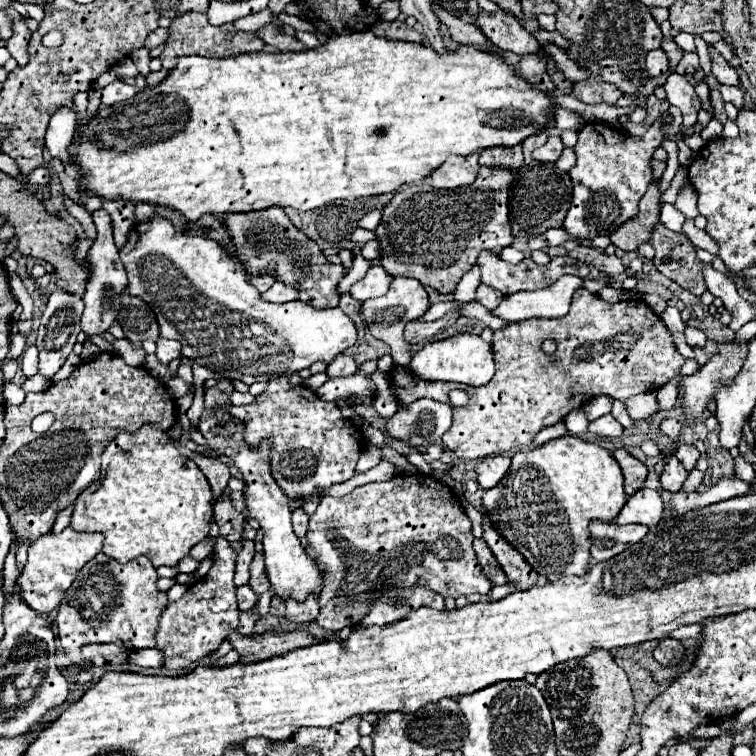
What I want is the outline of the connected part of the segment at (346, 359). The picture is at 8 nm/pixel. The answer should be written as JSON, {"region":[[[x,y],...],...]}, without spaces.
{"region":[[[340,354],[338,358],[334,358],[330,364],[328,364],[328,370],[326,374],[330,378],[336,378],[336,376],[352,376],[358,372],[358,364],[354,362],[352,356],[348,354]]]}

